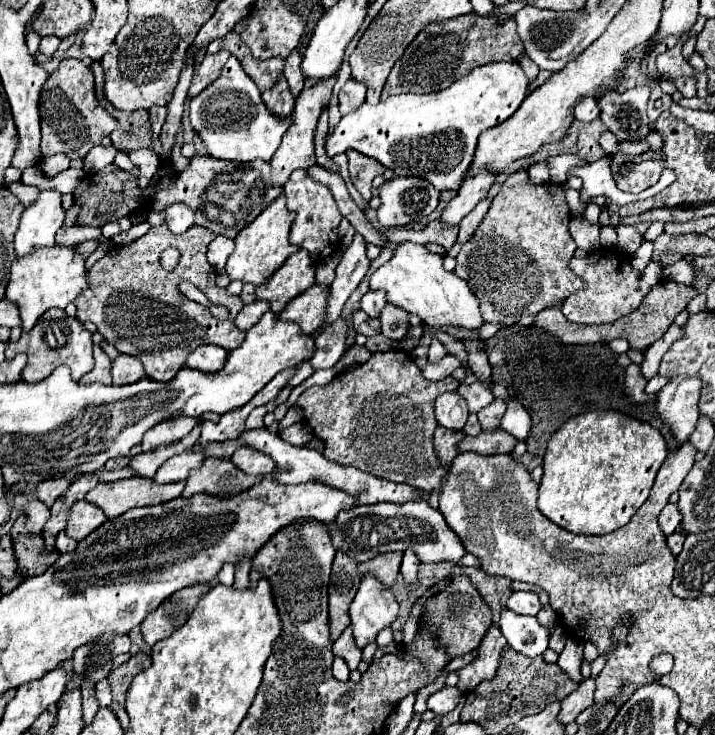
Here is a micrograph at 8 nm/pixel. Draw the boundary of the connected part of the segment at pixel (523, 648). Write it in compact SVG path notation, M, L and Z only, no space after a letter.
M501 599L501 619L499 629L503 631L509 647L525 657L539 657L549 647L551 629L541 625L537 617L517 615L505 607L505 599Z

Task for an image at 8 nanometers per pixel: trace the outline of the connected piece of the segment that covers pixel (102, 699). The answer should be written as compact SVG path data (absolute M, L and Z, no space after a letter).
M103 679L103 683L97 683L95 685L95 695L97 695L97 703L101 707L109 707L111 705L111 689L109 689L109 683L107 679Z

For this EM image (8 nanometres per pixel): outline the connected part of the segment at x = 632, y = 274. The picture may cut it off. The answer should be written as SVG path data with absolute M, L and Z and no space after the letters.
M609 251L609 257L605 253L599 255L587 255L587 257L573 257L569 263L571 271L583 279L585 289L571 293L563 305L561 311L567 317L567 321L573 323L613 323L631 311L635 311L641 305L641 299L649 293L649 289L659 283L661 279L661 265L649 261L643 273L637 273L631 269L629 257L619 251Z

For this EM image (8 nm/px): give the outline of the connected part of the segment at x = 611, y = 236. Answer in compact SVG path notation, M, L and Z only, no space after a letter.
M601 227L601 245L603 247L615 247L617 245L617 231L613 227Z

